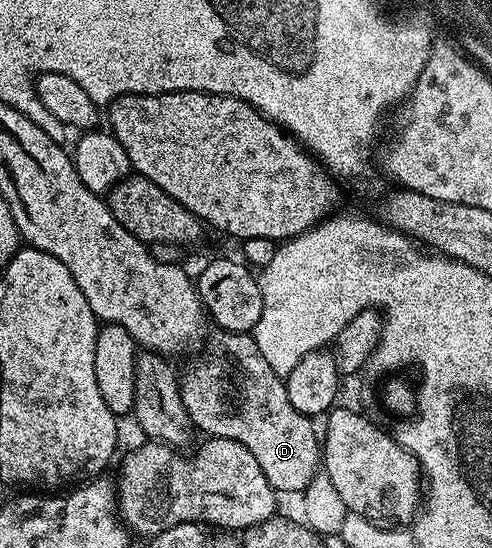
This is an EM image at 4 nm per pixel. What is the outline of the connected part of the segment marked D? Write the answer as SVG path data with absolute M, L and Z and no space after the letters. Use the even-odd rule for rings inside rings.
M221 331L209 343L209 355L201 355L197 359L197 363L193 363L186 369L185 375L180 376L181 396L183 397L183 407L187 409L187 415L190 423L198 432L202 431L202 436L212 437L214 439L226 439L227 441L239 441L239 445L244 445L247 449L251 449L251 457L255 457L255 461L259 461L259 469L263 469L263 473L267 477L267 481L273 486L274 491L284 493L284 491L294 491L300 493L307 485L311 484L312 479L319 473L319 468L323 463L323 443L319 438L319 433L313 429L314 420L308 415L299 413L299 409L295 409L295 405L291 405L291 397L287 397L287 389L285 388L285 380L282 376L275 373L275 369L271 369L271 365L267 365L263 353L259 353L259 345L255 345L252 334L242 333L239 331Z

